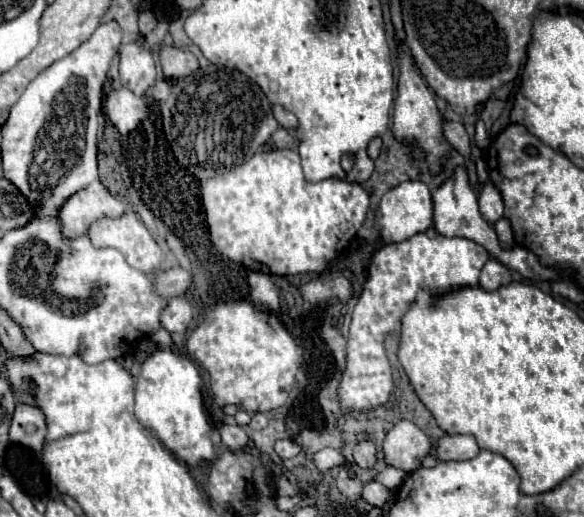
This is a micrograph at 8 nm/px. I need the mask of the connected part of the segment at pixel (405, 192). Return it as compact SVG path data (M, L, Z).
M408 181L386 191L378 203L374 227L380 231L384 243L398 243L416 233L428 231L432 227L432 195L428 187L422 181Z

